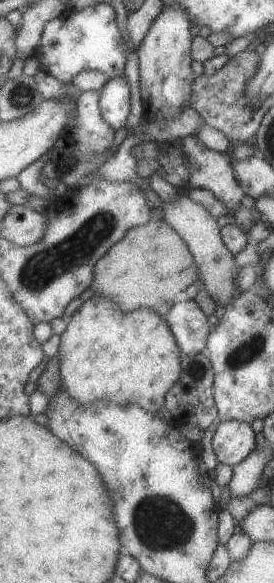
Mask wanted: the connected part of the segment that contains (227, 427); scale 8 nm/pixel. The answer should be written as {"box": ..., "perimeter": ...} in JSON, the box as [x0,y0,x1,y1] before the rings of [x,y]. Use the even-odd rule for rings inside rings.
{"box":[212,421,256,467],"perimeter":[[[221,421],[212,439],[218,462],[234,467],[247,459],[256,450],[255,434],[247,422]]]}

